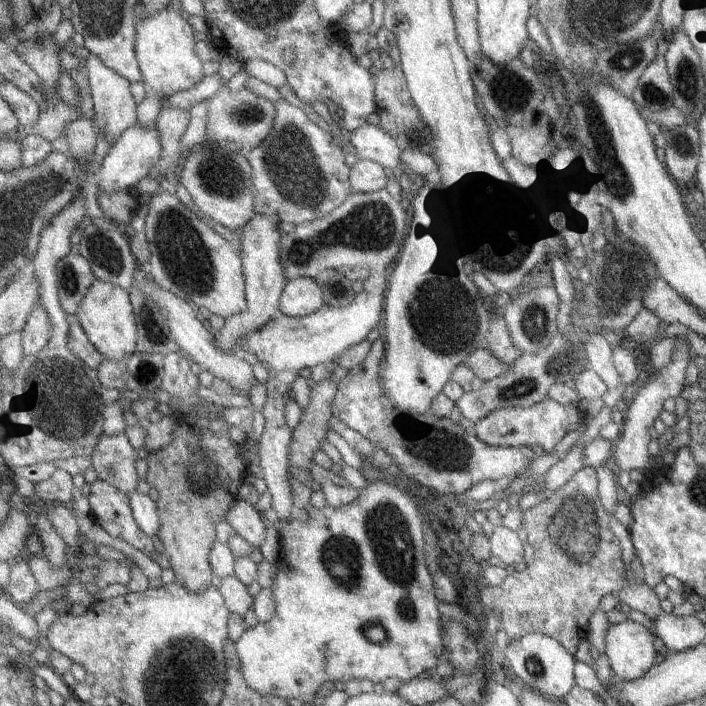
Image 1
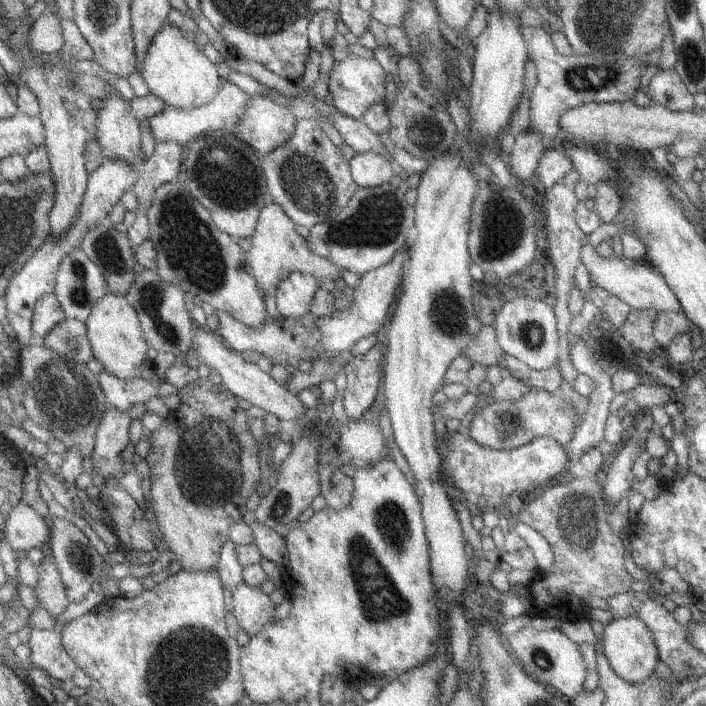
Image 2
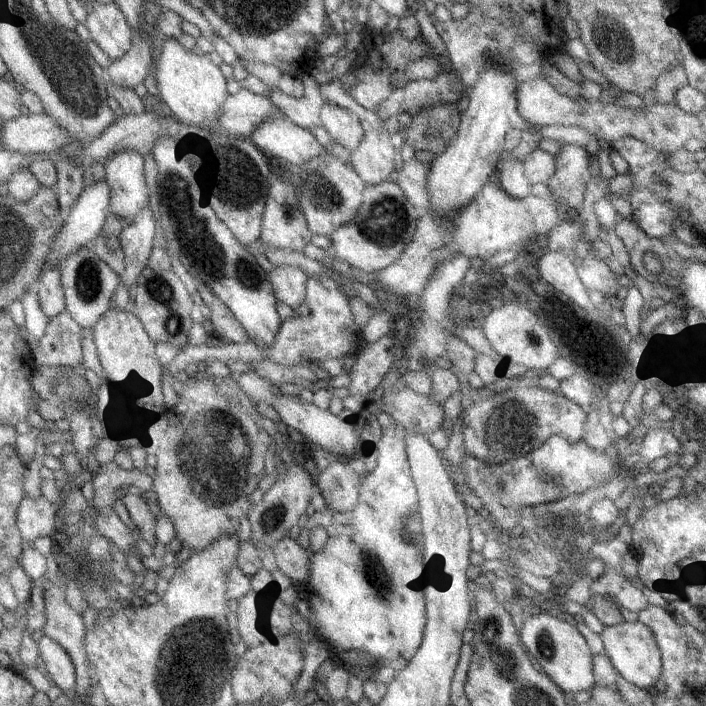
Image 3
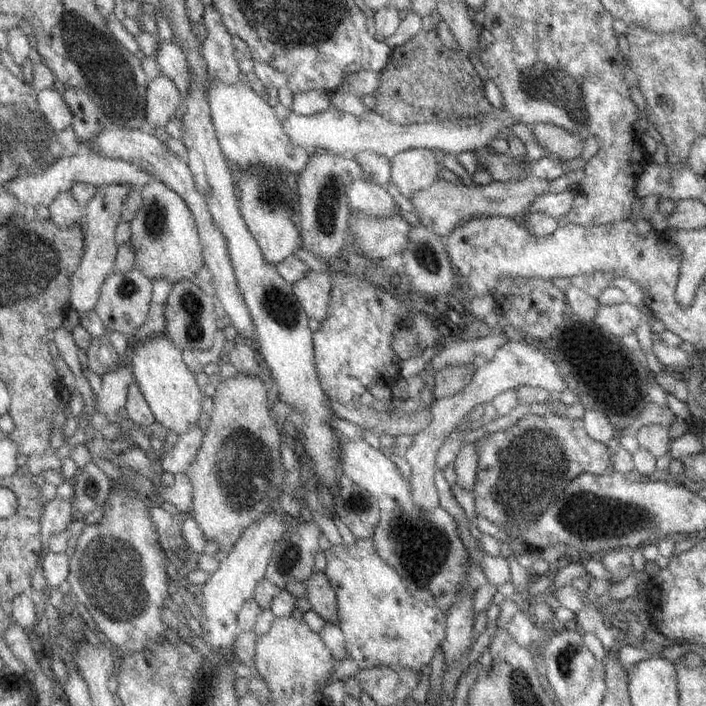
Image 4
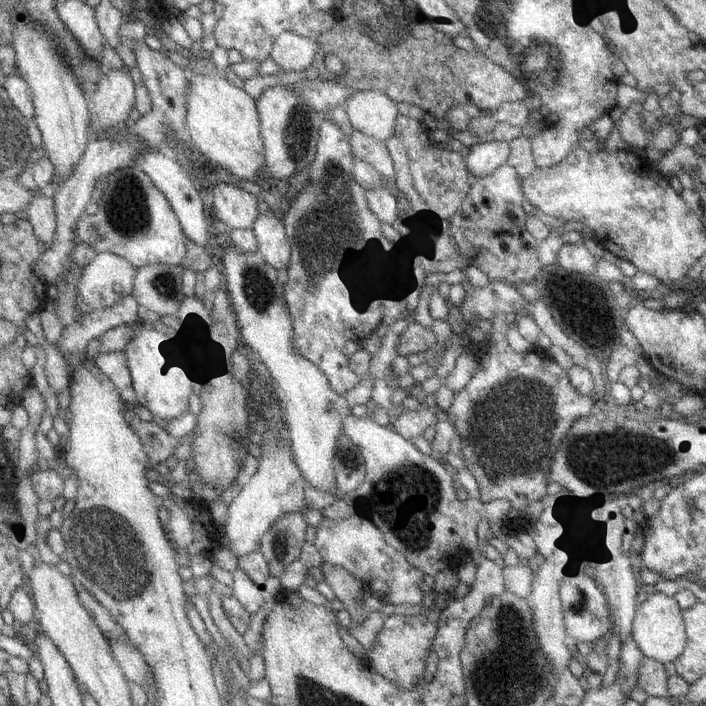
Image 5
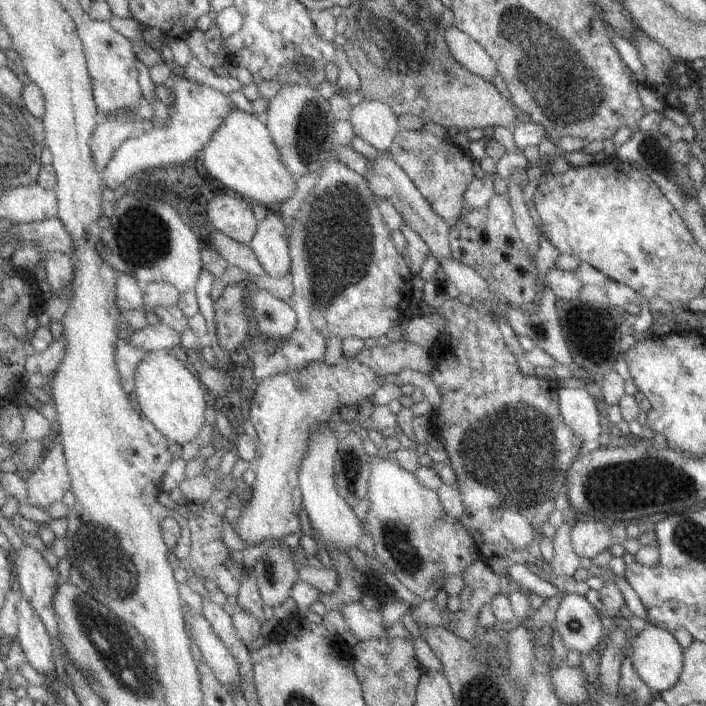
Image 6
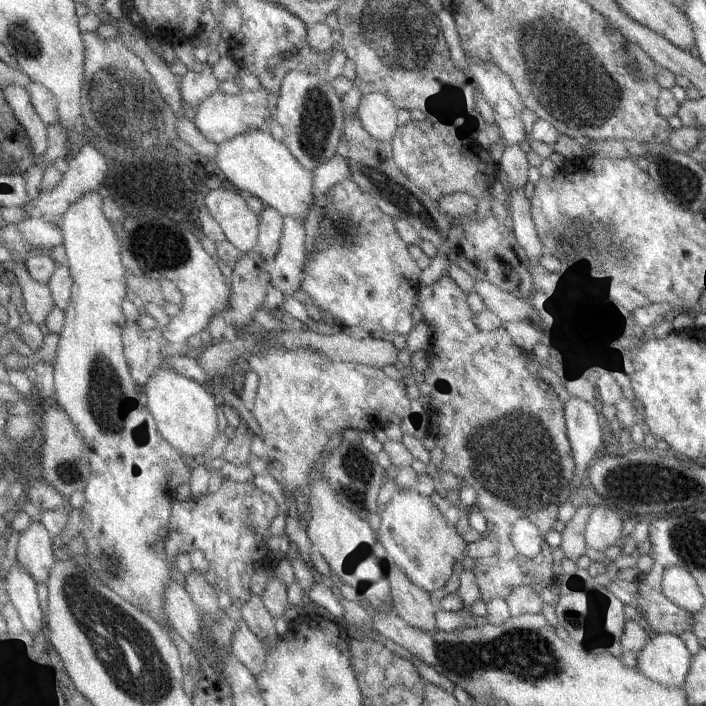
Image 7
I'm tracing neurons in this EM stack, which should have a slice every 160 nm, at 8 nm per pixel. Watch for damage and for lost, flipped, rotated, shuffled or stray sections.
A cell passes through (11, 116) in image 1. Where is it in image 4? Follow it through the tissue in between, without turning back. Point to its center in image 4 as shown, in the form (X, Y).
(52, 102)

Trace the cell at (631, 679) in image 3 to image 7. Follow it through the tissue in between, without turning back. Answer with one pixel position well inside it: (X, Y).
(664, 659)

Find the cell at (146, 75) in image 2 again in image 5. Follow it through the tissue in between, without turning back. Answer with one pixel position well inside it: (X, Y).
(223, 121)

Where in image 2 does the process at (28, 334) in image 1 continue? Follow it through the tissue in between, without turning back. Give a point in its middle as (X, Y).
(49, 313)

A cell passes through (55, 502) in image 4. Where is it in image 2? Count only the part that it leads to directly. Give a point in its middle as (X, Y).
(26, 530)

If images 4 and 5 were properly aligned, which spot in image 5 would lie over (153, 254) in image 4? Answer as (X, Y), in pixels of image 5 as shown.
(120, 229)

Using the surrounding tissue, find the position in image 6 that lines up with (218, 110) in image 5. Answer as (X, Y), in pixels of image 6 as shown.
(224, 124)

